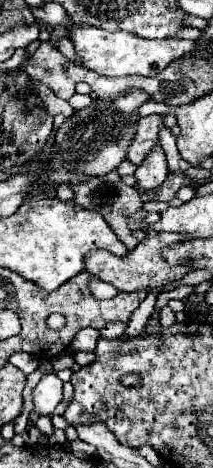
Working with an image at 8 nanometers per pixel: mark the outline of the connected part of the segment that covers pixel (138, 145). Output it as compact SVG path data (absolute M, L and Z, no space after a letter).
M154 114L154 116L146 116L146 118L140 118L138 124L136 124L136 134L128 146L128 154L126 158L140 166L140 162L144 160L144 154L148 150L152 150L152 146L158 146L158 130L164 126L162 122L162 116L160 114Z

